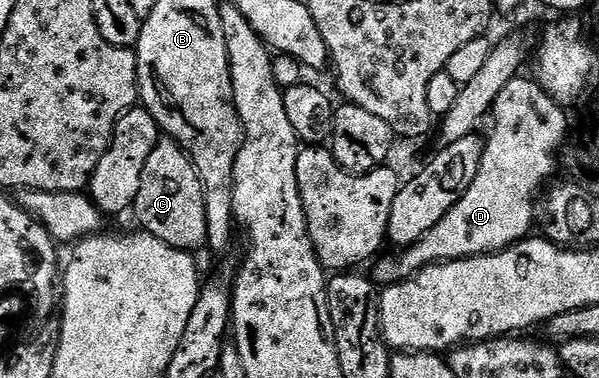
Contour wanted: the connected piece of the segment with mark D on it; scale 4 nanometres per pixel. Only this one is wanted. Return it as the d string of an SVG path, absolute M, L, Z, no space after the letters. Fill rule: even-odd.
M517 78L508 82L494 102L494 133L485 141L486 149L476 182L468 186L464 198L460 198L460 202L456 202L456 206L452 206L452 210L448 210L448 214L424 234L424 238L401 249L397 253L399 256L383 255L373 265L373 279L382 286L399 284L431 264L467 260L470 256L489 256L527 239L531 235L530 227L536 224L536 201L543 191L542 183L560 168L560 153L570 132L566 112L563 105L556 103L542 89L537 79Z

